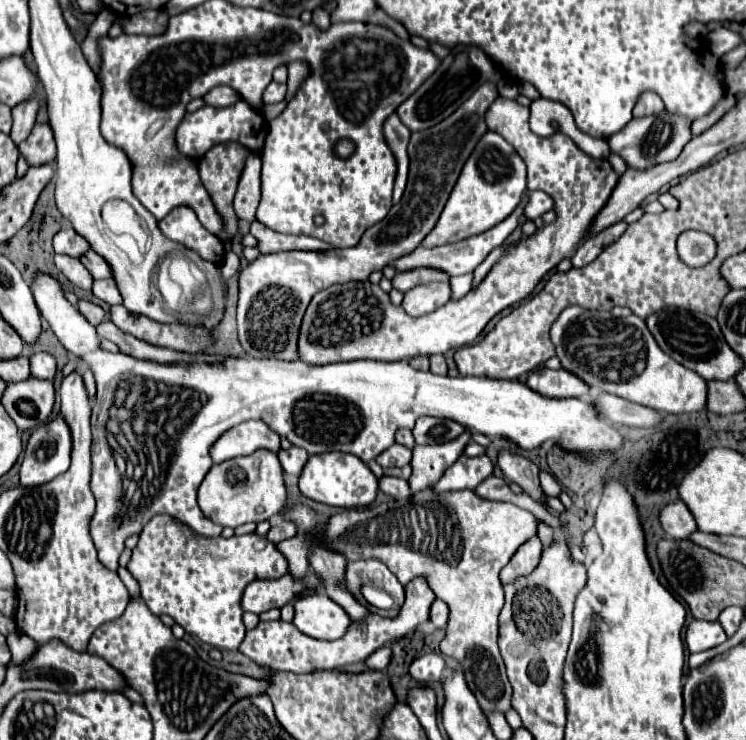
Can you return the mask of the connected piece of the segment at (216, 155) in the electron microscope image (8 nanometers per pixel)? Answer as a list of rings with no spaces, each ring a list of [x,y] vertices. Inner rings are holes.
[[[216,144],[216,148],[210,148],[200,160],[198,160],[198,172],[200,172],[200,180],[206,188],[206,192],[210,194],[214,208],[218,210],[220,218],[224,218],[224,232],[220,232],[220,240],[232,240],[234,232],[236,232],[236,214],[232,208],[232,200],[234,200],[234,192],[244,168],[244,160],[248,156],[248,150],[242,144]]]

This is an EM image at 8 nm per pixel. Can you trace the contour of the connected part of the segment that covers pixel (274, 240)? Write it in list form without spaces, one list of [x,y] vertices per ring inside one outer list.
[[[252,222],[250,234],[258,240],[258,250],[262,254],[278,252],[278,250],[332,250],[330,244],[312,238],[312,236],[286,236],[272,232],[270,228],[264,228],[260,222]]]

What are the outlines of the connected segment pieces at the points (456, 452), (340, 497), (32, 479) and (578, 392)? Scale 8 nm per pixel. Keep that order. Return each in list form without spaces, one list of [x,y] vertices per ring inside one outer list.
[[[466,430],[462,436],[448,444],[436,444],[436,446],[416,446],[412,450],[412,476],[408,478],[410,490],[418,492],[424,488],[430,488],[440,480],[440,476],[450,468],[462,454],[464,446],[470,440],[470,432]]]
[[[326,452],[326,454],[316,454],[308,458],[308,464],[300,474],[298,486],[300,486],[300,492],[310,500],[316,500],[328,506],[358,508],[374,502],[378,492],[378,478],[364,462],[358,460],[358,456],[344,454],[344,452]]]
[[[62,416],[36,428],[26,444],[20,464],[20,484],[38,486],[50,482],[70,466],[72,436]]]
[[[538,368],[528,374],[526,384],[548,398],[582,398],[588,394],[588,386],[574,374],[566,370],[548,370]]]

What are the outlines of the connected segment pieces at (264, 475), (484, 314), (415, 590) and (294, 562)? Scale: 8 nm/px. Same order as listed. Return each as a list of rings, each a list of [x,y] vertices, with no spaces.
[[[270,450],[252,452],[250,456],[240,456],[216,464],[210,468],[206,478],[198,490],[198,504],[206,518],[220,526],[238,528],[246,522],[262,522],[270,516],[278,514],[286,504],[286,486],[284,486],[284,470],[280,468],[280,460]]]
[[[498,96],[488,112],[488,130],[498,132],[506,142],[514,146],[520,158],[528,166],[528,190],[544,190],[554,200],[556,220],[540,226],[532,236],[520,238],[514,246],[508,246],[502,258],[492,266],[488,276],[460,300],[450,300],[446,306],[430,312],[428,316],[412,318],[402,306],[394,306],[388,294],[372,282],[348,282],[334,284],[318,292],[302,320],[298,352],[300,360],[308,364],[330,364],[350,360],[410,360],[414,356],[444,354],[452,348],[472,344],[484,326],[504,308],[530,296],[536,284],[556,268],[564,258],[572,258],[578,246],[586,240],[592,220],[600,208],[608,202],[618,174],[608,160],[592,160],[576,144],[564,136],[554,134],[540,138],[529,128],[529,107],[520,106],[516,100],[504,100]]]
[[[418,578],[406,584],[406,600],[400,608],[396,618],[382,618],[378,614],[370,614],[360,622],[354,622],[348,626],[348,632],[338,640],[316,640],[308,638],[298,632],[298,628],[292,622],[276,620],[276,622],[260,622],[254,630],[246,632],[246,638],[240,644],[240,652],[248,656],[258,666],[278,670],[278,672],[294,672],[294,674],[308,674],[314,670],[338,670],[340,666],[364,662],[372,652],[376,652],[386,642],[392,642],[396,638],[404,638],[412,634],[422,622],[428,620],[430,606],[434,602],[434,592],[428,588],[428,584]]]
[[[294,536],[288,540],[282,540],[276,544],[276,548],[284,554],[284,558],[290,564],[290,574],[296,578],[302,578],[306,572],[310,572],[310,564],[308,564],[308,550],[304,544],[302,536]]]

